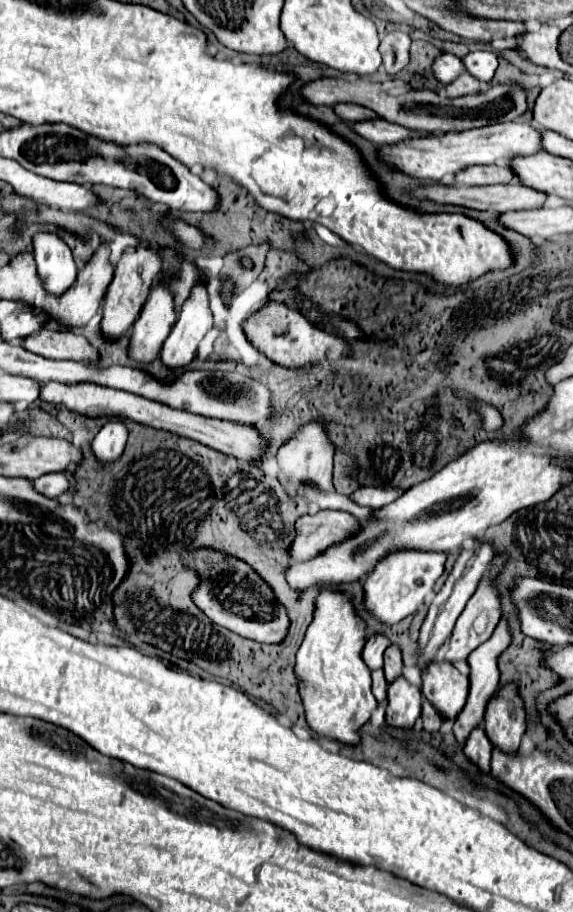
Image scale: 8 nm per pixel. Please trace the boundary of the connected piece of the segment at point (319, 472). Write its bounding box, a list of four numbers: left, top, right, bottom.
[276,420,334,494]

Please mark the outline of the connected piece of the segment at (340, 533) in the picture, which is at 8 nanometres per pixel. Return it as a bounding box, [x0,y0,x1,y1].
[290,510,362,560]

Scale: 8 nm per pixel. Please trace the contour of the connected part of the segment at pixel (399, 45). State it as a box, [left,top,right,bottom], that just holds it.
[378,32,410,76]

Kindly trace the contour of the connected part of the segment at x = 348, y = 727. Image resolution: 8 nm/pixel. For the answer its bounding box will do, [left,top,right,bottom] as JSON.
[296,586,376,744]

